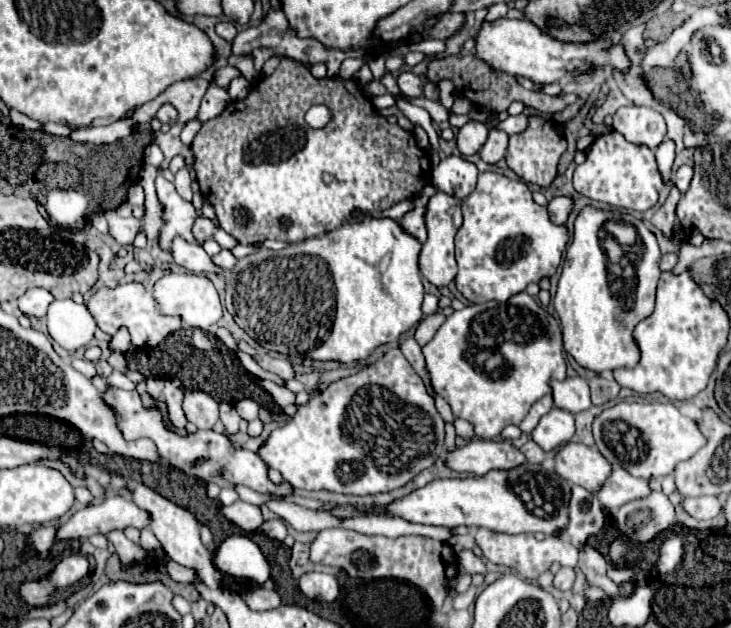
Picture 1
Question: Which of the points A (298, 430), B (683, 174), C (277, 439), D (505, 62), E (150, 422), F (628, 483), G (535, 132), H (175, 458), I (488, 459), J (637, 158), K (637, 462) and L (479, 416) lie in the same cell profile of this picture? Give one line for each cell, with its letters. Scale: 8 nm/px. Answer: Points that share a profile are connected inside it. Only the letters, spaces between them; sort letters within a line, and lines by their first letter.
A C
B
D
E H
F
G
I
J
K
L

